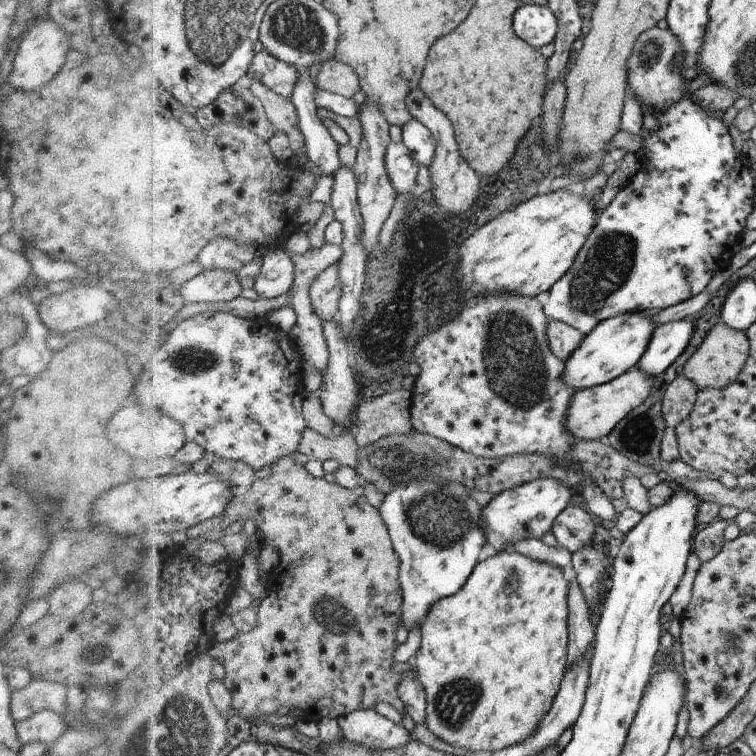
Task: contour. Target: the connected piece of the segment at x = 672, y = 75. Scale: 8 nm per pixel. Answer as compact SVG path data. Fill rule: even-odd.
M657 25L654 28L644 31L642 35L636 40L634 52L630 56L629 66L629 91L634 93L637 101L642 105L648 104L653 108L653 115L656 116L656 111L664 111L671 107L673 103L677 103L685 94L685 91L697 91L700 88L700 78L696 77L696 84L685 84L683 77L683 48L678 40L678 37L670 29L662 29Z

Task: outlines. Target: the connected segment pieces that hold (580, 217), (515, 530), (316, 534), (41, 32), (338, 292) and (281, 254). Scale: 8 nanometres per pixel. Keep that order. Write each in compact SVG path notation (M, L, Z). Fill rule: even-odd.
M566 190L536 195L528 201L504 211L476 230L460 246L460 262L456 270L456 280L465 292L474 290L476 297L491 297L500 293L514 293L523 297L539 298L551 290L575 264L584 243L594 230L594 203Z
M541 478L497 494L487 505L482 507L482 528L484 534L486 534L485 544L490 544L495 552L499 553L508 548L513 549L514 544L518 541L524 539L541 539L554 526L554 522L559 514L569 504L573 503L572 494L574 492L559 480Z
M295 454L283 458L272 467L274 474L270 478L257 480L252 488L245 489L233 496L228 508L220 516L204 520L198 526L192 526L190 530L186 530L181 536L184 539L195 540L202 535L208 534L210 531L222 534L228 532L228 528L233 522L245 522L248 518L251 518L256 522L258 528L265 532L263 535L265 544L272 544L280 552L280 565L273 570L273 577L270 578L265 588L268 596L259 607L258 626L249 633L239 632L234 640L228 642L220 643L218 640L215 640L209 650L210 654L216 660L219 660L224 667L225 678L223 681L226 684L226 688L232 691L232 698L234 698L232 706L234 706L239 717L252 720L258 719L262 715L273 714L295 716L299 720L311 720L311 718L314 718L312 714L316 714L316 710L322 716L328 714L330 717L340 718L351 715L357 710L374 709L381 702L389 702L396 706L396 710L401 714L406 714L403 700L399 697L398 692L399 678L401 676L392 670L395 662L395 652L397 651L396 630L401 626L401 604L403 601L399 583L399 566L401 562L396 554L391 528L383 517L383 512L380 508L372 506L368 496L364 495L366 494L364 484L348 489L336 481L328 482L324 478L314 476L306 466L295 460Z
M46 17L31 30L26 30L24 36L21 36L19 49L7 78L6 84L9 85L10 91L35 91L48 84L48 81L61 71L70 49L69 33L60 28L54 19Z
M339 263L327 268L315 280L311 297L317 313L324 321L337 318L344 296L343 278Z
M267 250L254 288L262 297L277 299L291 292L296 273L296 263L286 251Z

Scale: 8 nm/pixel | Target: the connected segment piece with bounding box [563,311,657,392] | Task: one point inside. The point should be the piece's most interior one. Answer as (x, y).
(611, 349)

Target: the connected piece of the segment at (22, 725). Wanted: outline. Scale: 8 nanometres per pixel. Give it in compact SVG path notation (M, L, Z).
M50 709L38 711L17 723L17 735L22 746L34 741L51 745L68 728L64 714Z

